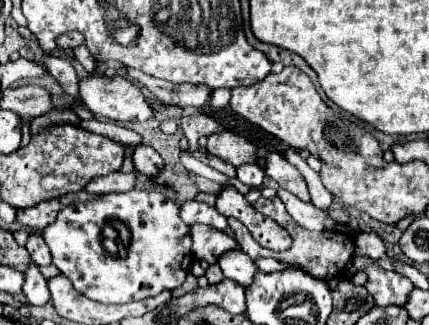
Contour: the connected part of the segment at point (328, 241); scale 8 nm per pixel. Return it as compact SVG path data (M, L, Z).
M276 196L276 198L260 198L256 204L254 204L254 210L262 212L264 216L270 216L272 220L276 220L282 228L286 228L292 236L292 248L286 250L286 252L272 252L272 250L266 250L262 248L260 244L256 244L252 240L252 234L244 228L244 224L240 224L240 220L236 218L228 218L228 226L234 230L234 238L236 242L240 244L240 248L252 258L260 258L260 256L266 256L266 258L276 258L278 262L284 262L284 264L290 264L290 266L296 266L296 268L302 268L306 274L314 276L314 278L320 278L320 280L332 280L332 278L338 278L340 272L344 270L344 266L352 260L354 256L354 240L344 234L344 232L338 232L338 230L328 230L326 232L310 232L306 228L302 228L300 224L296 224L292 220L292 216L286 212L286 206L284 202Z

